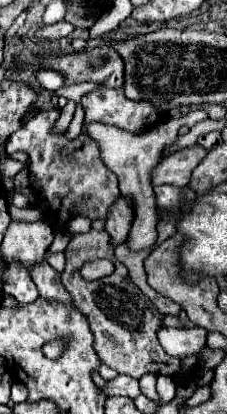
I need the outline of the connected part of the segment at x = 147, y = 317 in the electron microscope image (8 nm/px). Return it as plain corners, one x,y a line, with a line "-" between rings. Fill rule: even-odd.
90,230
86,234
74,234
64,254
66,254
66,268
60,274
62,284
68,290
72,304
88,318
90,332
94,334
94,350
98,358
118,374
128,374
136,380
140,380
144,374
156,374
156,376
164,374
180,382
184,376
182,358
174,358
166,354
156,338
156,332
162,328
164,314
160,314
156,308
152,310
152,302
138,288
134,288
134,282
130,280
126,266
118,262
114,256
110,234
106,230
102,232
-
88,258
112,260
116,266
114,274
96,282
84,282
80,278
80,268
84,262
88,262

